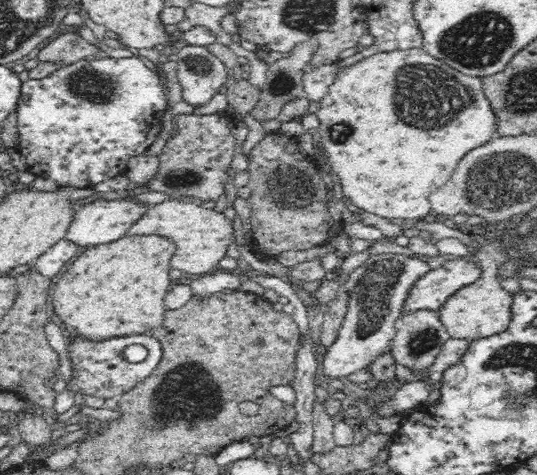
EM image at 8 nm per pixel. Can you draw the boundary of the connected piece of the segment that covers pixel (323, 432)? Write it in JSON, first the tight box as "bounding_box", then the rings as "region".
{"bounding_box":[307,387,337,457],"region":[[[316,387],[316,394],[319,401],[314,409],[315,420],[313,424],[313,440],[307,449],[311,457],[320,457],[320,455],[328,455],[337,447],[334,439],[336,420],[326,414],[321,402],[327,400],[330,395],[322,387]]]}

